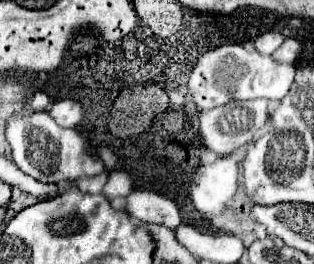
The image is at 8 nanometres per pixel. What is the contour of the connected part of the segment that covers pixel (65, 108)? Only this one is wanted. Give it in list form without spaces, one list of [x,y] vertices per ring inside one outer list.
[[[59,100],[59,102],[55,102],[53,108],[49,110],[49,114],[63,128],[75,128],[83,118],[81,104],[75,102],[75,100]]]

